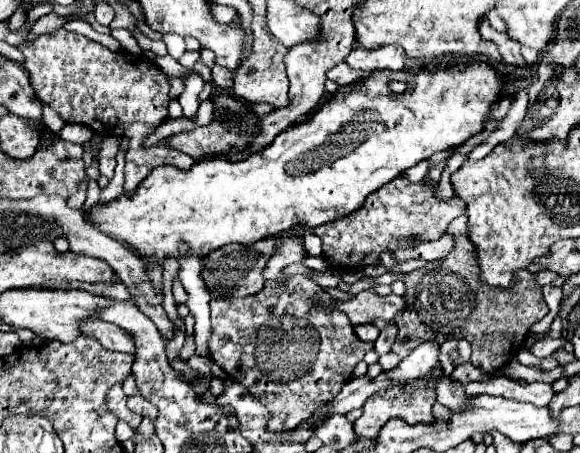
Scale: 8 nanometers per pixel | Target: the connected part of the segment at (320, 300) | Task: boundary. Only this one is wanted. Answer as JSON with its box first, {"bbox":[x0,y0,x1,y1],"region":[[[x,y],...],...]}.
{"bbox":[209,274,373,430],"region":[[[301,274],[289,278],[289,280],[287,280],[285,284],[281,284],[281,286],[275,286],[275,282],[265,282],[263,290],[257,292],[257,294],[253,294],[253,296],[245,296],[245,298],[211,298],[209,306],[211,306],[211,326],[213,326],[213,336],[211,336],[211,342],[209,342],[211,358],[213,358],[215,364],[219,364],[219,366],[227,372],[229,378],[241,382],[243,386],[247,386],[247,390],[249,390],[251,394],[257,394],[257,398],[261,398],[261,402],[265,402],[265,406],[267,406],[269,412],[271,412],[271,420],[269,420],[269,428],[271,428],[271,430],[293,430],[293,428],[297,428],[297,426],[309,416],[309,406],[311,406],[311,402],[315,402],[315,400],[319,400],[319,402],[323,402],[323,400],[333,400],[333,398],[339,394],[341,386],[349,380],[349,376],[351,376],[355,364],[357,364],[359,360],[363,360],[363,356],[365,356],[367,350],[373,348],[373,342],[361,342],[361,340],[357,338],[355,326],[349,322],[347,314],[341,312],[341,310],[335,306],[335,298],[333,298],[331,294],[327,294],[325,290],[321,290],[321,286],[317,286],[313,280],[309,280],[307,276],[301,276]]]}

